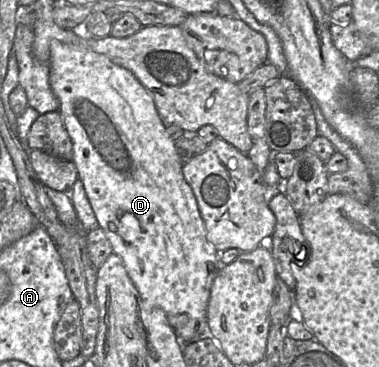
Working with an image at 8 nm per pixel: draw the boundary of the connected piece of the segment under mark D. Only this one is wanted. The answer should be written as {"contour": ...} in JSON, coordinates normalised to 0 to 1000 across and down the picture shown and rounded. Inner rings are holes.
{"contour":[[[156,109],[132,112],[129,223],[137,248],[158,278],[156,305],[172,349],[193,395],[193,431],[206,469],[206,485],[216,493],[230,540],[248,575],[261,619],[274,629],[288,654],[298,689],[306,689],[325,711],[325,722],[372,817],[383,834],[427,842],[459,896],[464,918],[488,940],[525,926],[546,907],[546,837],[557,798],[557,779],[573,741],[583,728],[580,692],[544,651],[544,624],[522,572],[515,531],[488,493],[480,469],[480,441],[462,403],[462,384],[438,357],[438,343],[425,330],[414,305],[404,264],[356,204],[338,188],[298,172],[272,147],[248,142],[224,125],[179,123]]]}

